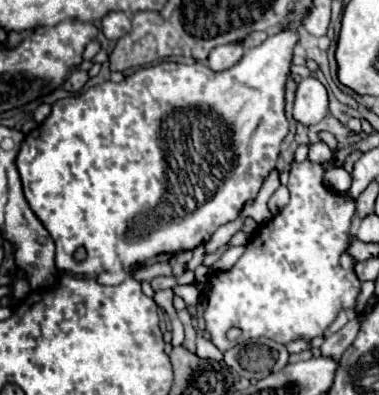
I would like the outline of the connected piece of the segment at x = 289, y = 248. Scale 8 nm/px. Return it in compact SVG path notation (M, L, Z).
M309 160L303 164L293 164L287 188L291 192L289 204L279 214L275 214L269 224L261 226L261 230L247 244L245 254L231 270L217 272L209 278L205 324L211 332L211 342L219 350L227 350L237 344L237 340L231 342L227 338L231 328L241 330L239 340L261 336L281 344L289 344L297 338L311 340L325 332L341 308L353 308L355 304L361 282L353 272L355 262L345 252L351 236L349 230L355 212L355 200L347 200L347 196L327 190L323 186L323 168Z

